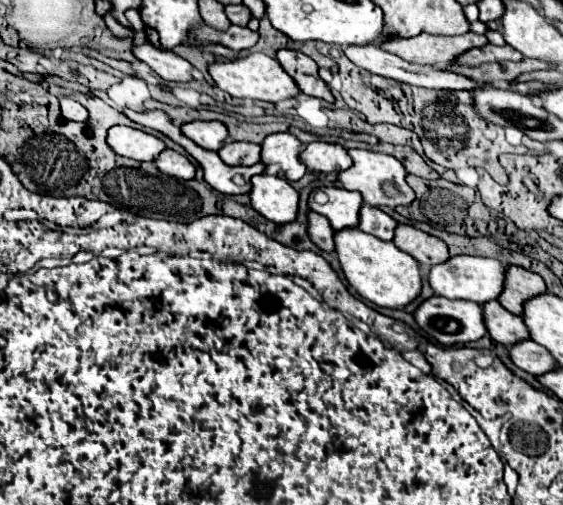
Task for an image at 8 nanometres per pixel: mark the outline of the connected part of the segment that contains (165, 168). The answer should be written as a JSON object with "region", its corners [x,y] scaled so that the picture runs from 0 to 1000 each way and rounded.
{"region":[[[291,295],[288,307],[281,307],[274,315],[274,323],[288,343],[295,343],[302,350],[313,350],[313,354],[327,354],[327,358],[341,354],[345,339],[348,339],[345,327],[309,295]]]}

